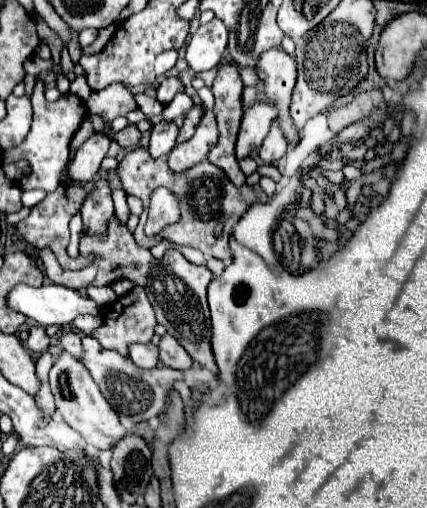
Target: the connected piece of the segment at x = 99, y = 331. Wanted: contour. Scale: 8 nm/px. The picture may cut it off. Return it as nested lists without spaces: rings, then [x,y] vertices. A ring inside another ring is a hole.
[[[131,289],[121,297],[121,305],[113,303],[109,309],[103,309],[103,323],[91,333],[103,347],[115,349],[121,355],[127,355],[129,343],[149,343],[153,337],[153,327],[157,325],[153,307],[143,289]]]

